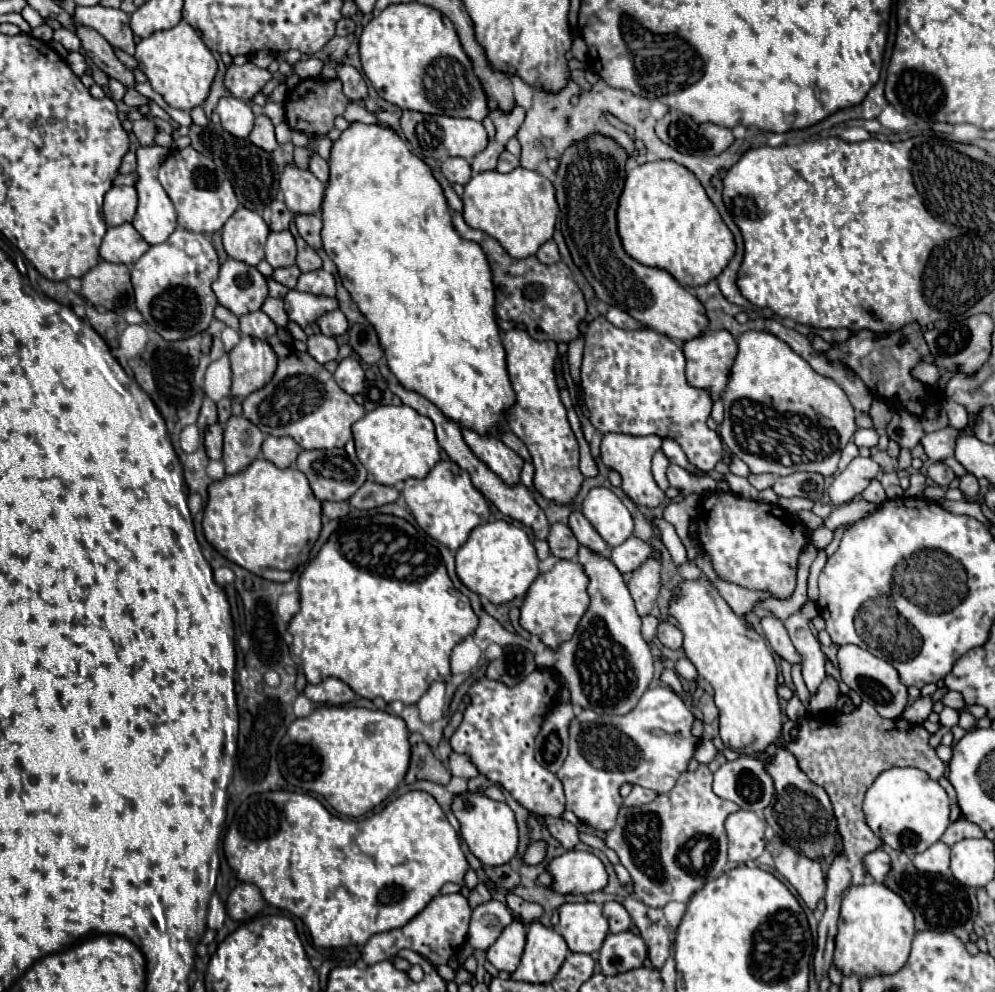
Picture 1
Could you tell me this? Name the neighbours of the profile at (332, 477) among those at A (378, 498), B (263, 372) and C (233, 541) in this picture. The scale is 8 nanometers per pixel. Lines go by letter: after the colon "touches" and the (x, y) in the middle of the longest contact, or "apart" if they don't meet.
A: touches (358, 487)
B: apart
C: touches (308, 483)

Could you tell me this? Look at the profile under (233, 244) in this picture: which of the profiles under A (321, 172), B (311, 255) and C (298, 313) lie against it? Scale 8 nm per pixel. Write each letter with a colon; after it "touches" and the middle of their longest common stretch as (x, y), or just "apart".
A: apart
B: apart
C: apart

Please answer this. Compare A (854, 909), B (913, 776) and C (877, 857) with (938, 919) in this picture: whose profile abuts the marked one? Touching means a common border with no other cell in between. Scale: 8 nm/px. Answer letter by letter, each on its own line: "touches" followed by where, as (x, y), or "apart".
A: touches (904, 902)
B: touches (901, 851)
C: touches (891, 865)

